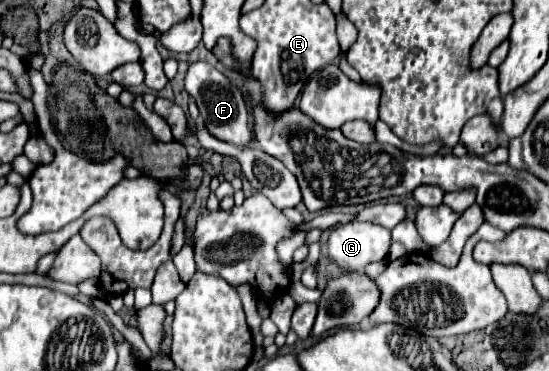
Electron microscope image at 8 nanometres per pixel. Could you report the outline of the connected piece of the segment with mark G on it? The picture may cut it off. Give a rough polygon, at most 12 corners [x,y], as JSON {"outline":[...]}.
{"outline":[[350,222],[330,234],[330,258],[344,272],[388,256],[390,230]]}

